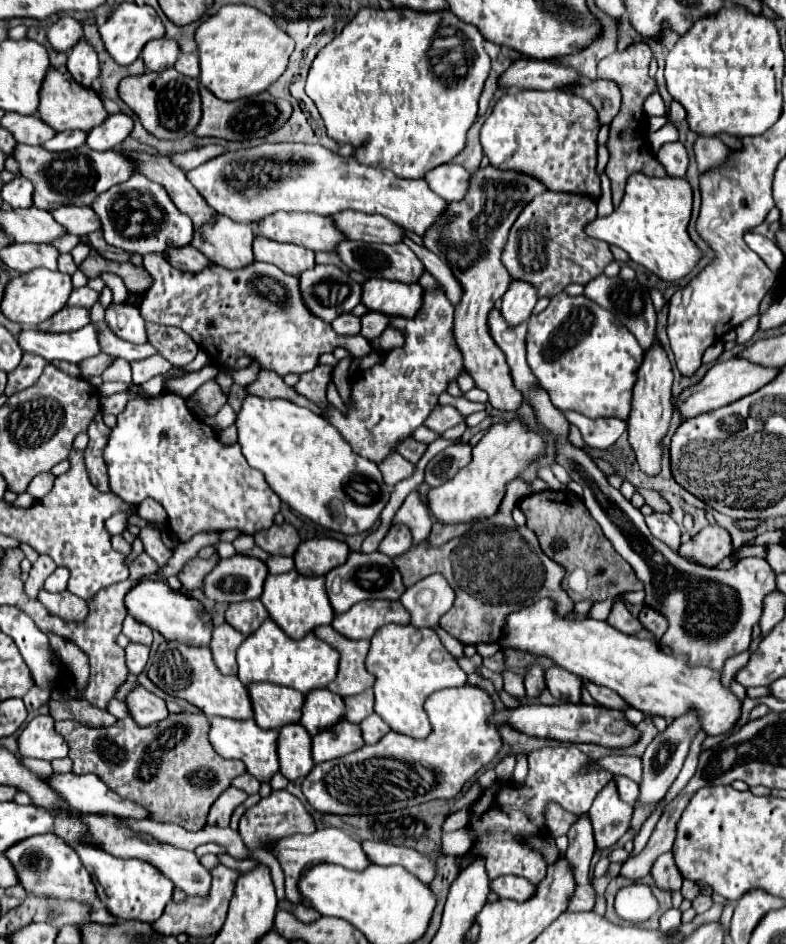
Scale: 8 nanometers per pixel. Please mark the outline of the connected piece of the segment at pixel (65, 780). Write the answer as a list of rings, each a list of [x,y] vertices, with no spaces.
[[[55,774],[47,782],[77,810],[107,810],[119,818],[135,820],[149,818],[149,810],[121,798],[111,788],[107,788],[95,774]]]

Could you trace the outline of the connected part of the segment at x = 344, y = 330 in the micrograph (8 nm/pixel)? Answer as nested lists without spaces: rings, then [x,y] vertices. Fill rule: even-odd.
[[[343,314],[331,322],[332,328],[339,336],[355,335],[360,332],[361,318],[353,314]]]

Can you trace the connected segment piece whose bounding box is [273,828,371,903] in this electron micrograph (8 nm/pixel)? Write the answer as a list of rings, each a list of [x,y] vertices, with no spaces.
[[[339,828],[317,830],[317,834],[295,834],[291,838],[277,842],[273,852],[275,852],[281,868],[285,870],[285,892],[287,892],[287,900],[293,903],[301,903],[302,901],[297,889],[297,880],[299,880],[299,872],[305,864],[309,864],[313,860],[325,860],[325,862],[331,862],[331,864],[345,866],[349,870],[365,870],[371,864],[371,860],[367,858],[367,854],[361,848],[361,842],[353,840],[351,836],[347,836]]]

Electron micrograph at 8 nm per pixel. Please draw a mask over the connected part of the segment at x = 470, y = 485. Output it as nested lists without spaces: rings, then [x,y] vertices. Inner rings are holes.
[[[521,420],[507,424],[493,424],[487,434],[473,446],[473,460],[469,466],[459,470],[455,478],[447,480],[443,486],[431,488],[427,492],[427,504],[431,514],[441,524],[469,524],[485,516],[493,516],[505,494],[507,482],[517,478],[531,460],[535,460],[545,448],[545,438],[541,432],[529,432]]]

